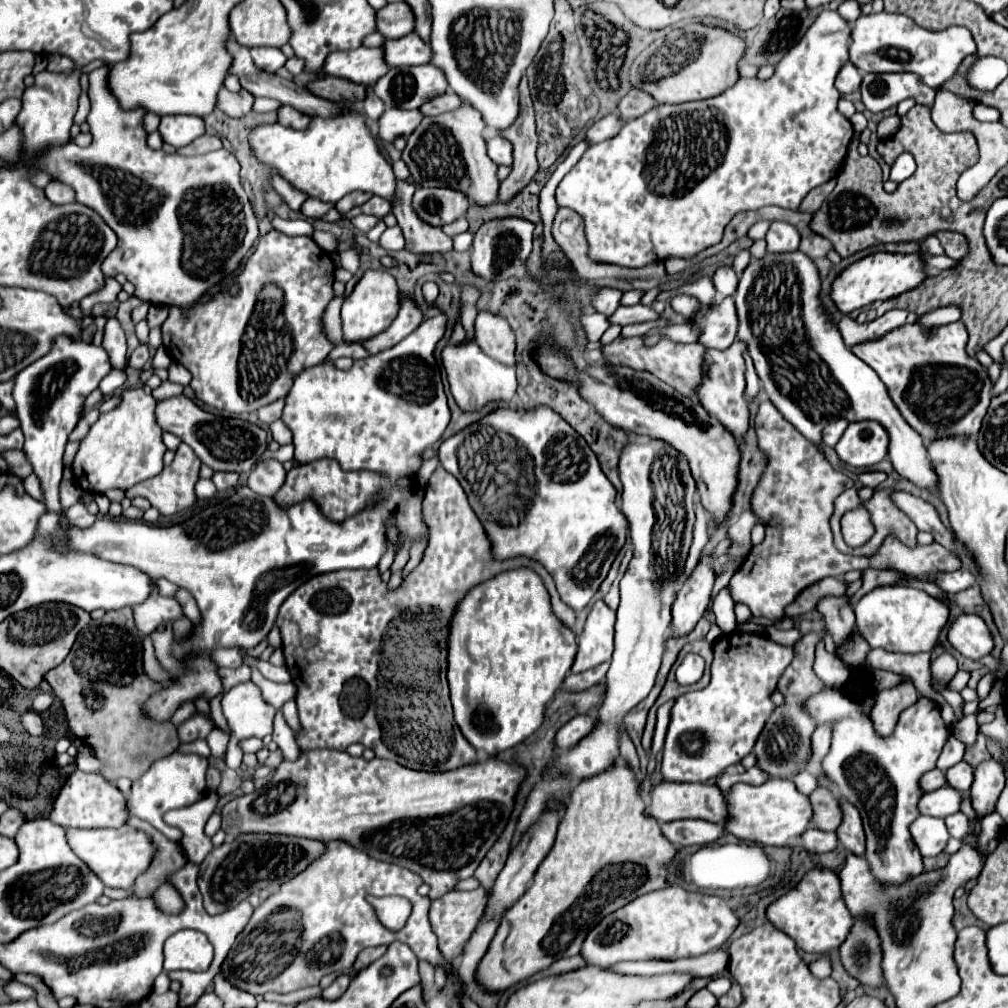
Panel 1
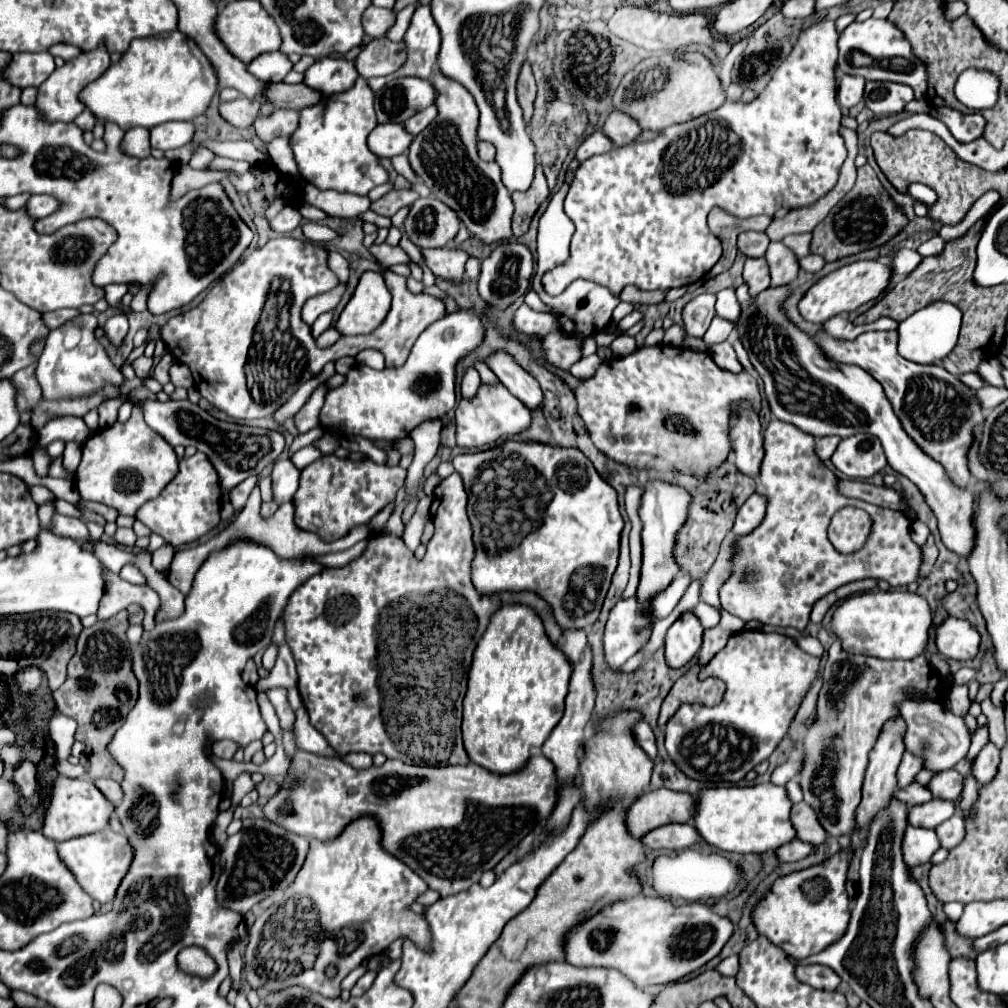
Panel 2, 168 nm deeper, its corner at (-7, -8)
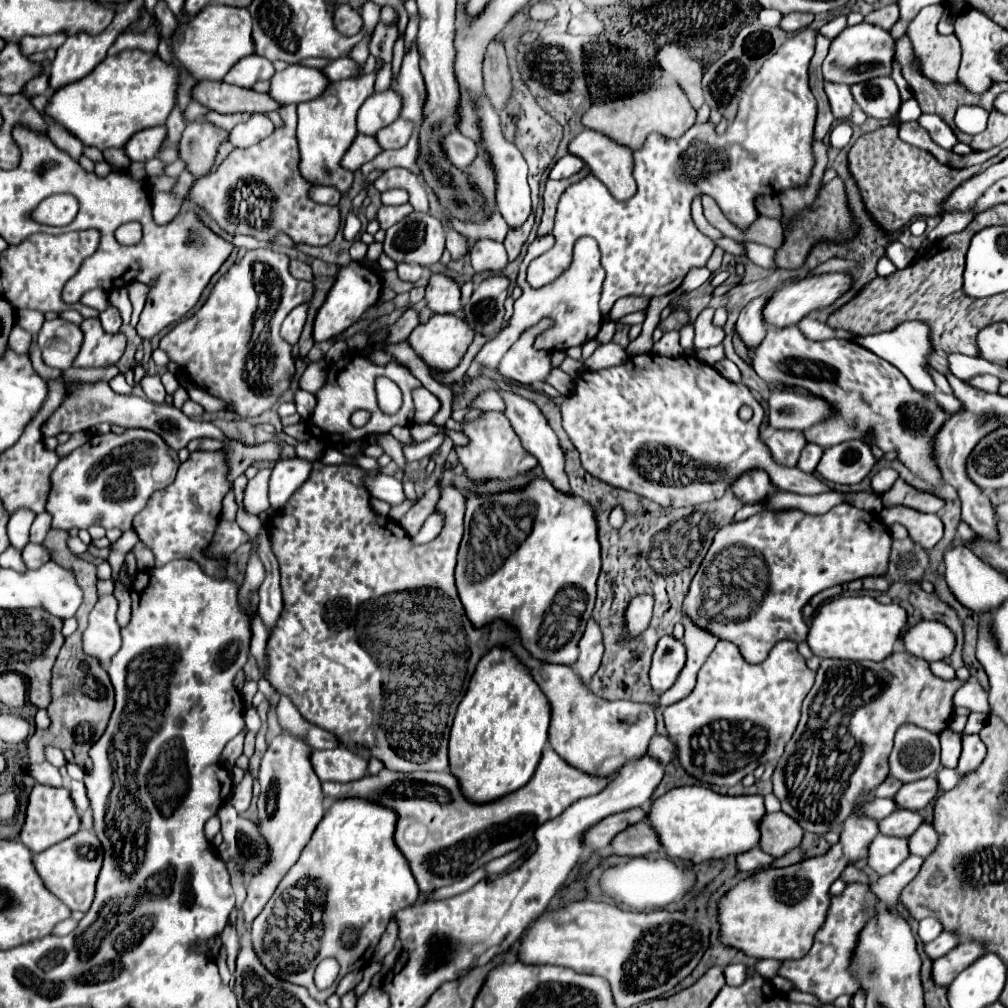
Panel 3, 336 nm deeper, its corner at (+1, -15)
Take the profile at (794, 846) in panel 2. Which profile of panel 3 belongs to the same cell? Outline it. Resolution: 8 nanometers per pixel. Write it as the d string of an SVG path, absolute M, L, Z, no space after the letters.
M752 848L738 856L738 868L744 872L756 872L756 870L770 868L774 862L776 862L776 858L762 852L762 848Z

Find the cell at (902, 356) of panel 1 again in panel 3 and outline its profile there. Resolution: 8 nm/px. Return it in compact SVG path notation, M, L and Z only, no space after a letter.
M798 326L782 330L770 328L756 350L754 368L768 386L800 386L826 398L838 410L830 420L804 430L808 442L828 448L844 440L862 440L864 432L874 428L874 440L884 452L896 452L896 458L924 482L932 486L944 484L940 468L936 468L934 462L934 438L940 424L948 420L948 412L934 400L934 396L916 392L892 364L880 360L874 352L864 350L864 346L854 340L808 340Z

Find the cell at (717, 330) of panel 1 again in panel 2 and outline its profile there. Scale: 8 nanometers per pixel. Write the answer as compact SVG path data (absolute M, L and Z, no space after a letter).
M728 341L714 345L710 351L712 351L712 359L714 359L716 365L720 365L722 369L726 369L726 371L730 371L730 373L740 373L740 371L742 371L742 365L740 365L740 361L736 359L736 353L734 353L734 349L732 349L732 345L730 345Z

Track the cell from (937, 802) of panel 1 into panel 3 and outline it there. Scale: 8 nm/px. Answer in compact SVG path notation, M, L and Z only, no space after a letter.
M896 810L890 816L886 816L884 820L880 820L880 832L888 834L888 836L912 836L912 832L916 832L916 828L920 828L920 824L924 824L924 818L918 812L908 812L908 810Z

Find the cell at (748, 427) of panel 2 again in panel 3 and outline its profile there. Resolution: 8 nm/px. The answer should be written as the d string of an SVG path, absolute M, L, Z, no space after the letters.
M752 468L752 472L744 472L744 476L738 476L732 482L732 492L742 502L760 502L768 496L768 492L774 492L776 488L768 482L768 474L760 468Z

